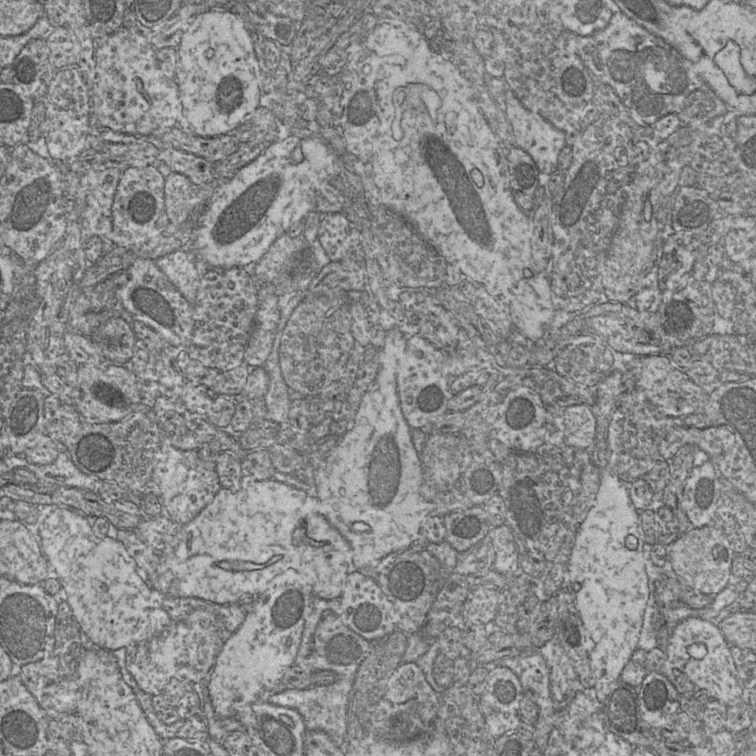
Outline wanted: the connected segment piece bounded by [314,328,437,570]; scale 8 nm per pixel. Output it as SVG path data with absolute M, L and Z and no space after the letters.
M398 328L388 329L386 333L385 343L380 349L379 371L375 381L363 393L358 411L356 413L353 426L346 432L346 434L338 440L335 448L314 468L314 478L316 486L316 497L321 503L321 514L328 520L328 522L349 542L351 546L351 563L352 567L360 570L368 568L381 559L393 552L400 552L410 548L411 543L420 535L420 528L424 520L435 511L435 504L427 501L420 494L420 488L423 484L423 468L419 454L415 450L411 441L411 427L405 420L401 411L398 391L397 391L397 365L398 361L406 349L407 336L403 334Z

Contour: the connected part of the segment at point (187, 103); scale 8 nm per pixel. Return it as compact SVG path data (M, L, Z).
M209 8L183 34L175 79L182 112L178 126L200 137L225 135L248 118L260 99L260 69L246 21L231 8Z

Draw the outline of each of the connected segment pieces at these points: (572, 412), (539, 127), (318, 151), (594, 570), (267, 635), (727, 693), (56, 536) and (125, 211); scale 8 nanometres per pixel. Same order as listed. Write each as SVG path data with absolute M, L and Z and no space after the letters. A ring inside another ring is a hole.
M586 404L564 409L565 439L574 449L590 452L596 442L597 419Z
M507 88L503 105L505 115L511 125L514 145L526 151L539 172L552 175L557 171L558 157L561 150L566 146L565 132L557 129L539 114L527 109L515 96L514 92Z
M286 135L285 138L268 144L256 159L226 181L200 214L194 229L191 249L211 269L243 268L253 274L255 264L274 241L314 210L315 192L321 185L329 184L331 177L340 176L342 167L341 156L321 138Z
M601 469L600 474L600 486L596 495L595 502L589 512L586 515L584 521L580 524L577 529L574 544L572 547L570 559L568 562L569 582L568 591L575 598L575 604L586 631L588 631L588 659L591 666L593 676L595 678L595 690L599 696L599 701L603 703L605 696L611 691L611 687L614 683L620 680L621 673L626 664L631 659L634 651L638 647L640 639L640 632L643 625L643 616L646 609L648 599L650 597L650 585L649 577L646 572L643 548L644 534L640 524L640 512L634 507L628 489L623 485L623 482L610 470Z
M288 569L270 581L241 626L227 634L206 683L214 711L219 717L235 717L241 706L264 698L294 665L313 596L308 579Z
M691 616L679 622L669 634L665 652L669 662L684 673L688 679L700 690L706 691L713 700L718 700L729 706L745 699L745 690L740 684L737 670L731 654L731 645L726 641L716 624Z
M65 508L53 510L39 526L38 532L43 554L48 565L57 572L66 600L85 637L108 651L127 647L143 613L150 608L152 587L124 545L116 539L97 534L86 516Z
M127 167L122 172L112 205L115 247L132 247L145 244L159 236L169 225L165 211L165 177L157 167Z

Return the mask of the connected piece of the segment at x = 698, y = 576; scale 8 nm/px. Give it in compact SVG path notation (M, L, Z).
M712 524L701 528L694 527L687 533L678 536L666 547L674 572L688 586L708 595L716 595L730 584L732 561L736 554L730 538Z

